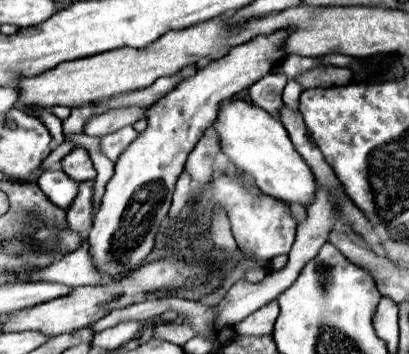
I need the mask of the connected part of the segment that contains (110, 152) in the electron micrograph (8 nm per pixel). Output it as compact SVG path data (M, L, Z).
M125 126L125 128L117 130L117 132L111 132L111 134L103 136L103 138L101 138L101 150L105 152L105 156L107 156L111 162L115 162L115 160L121 156L121 152L123 152L137 136L139 136L139 134L133 130L133 126Z

